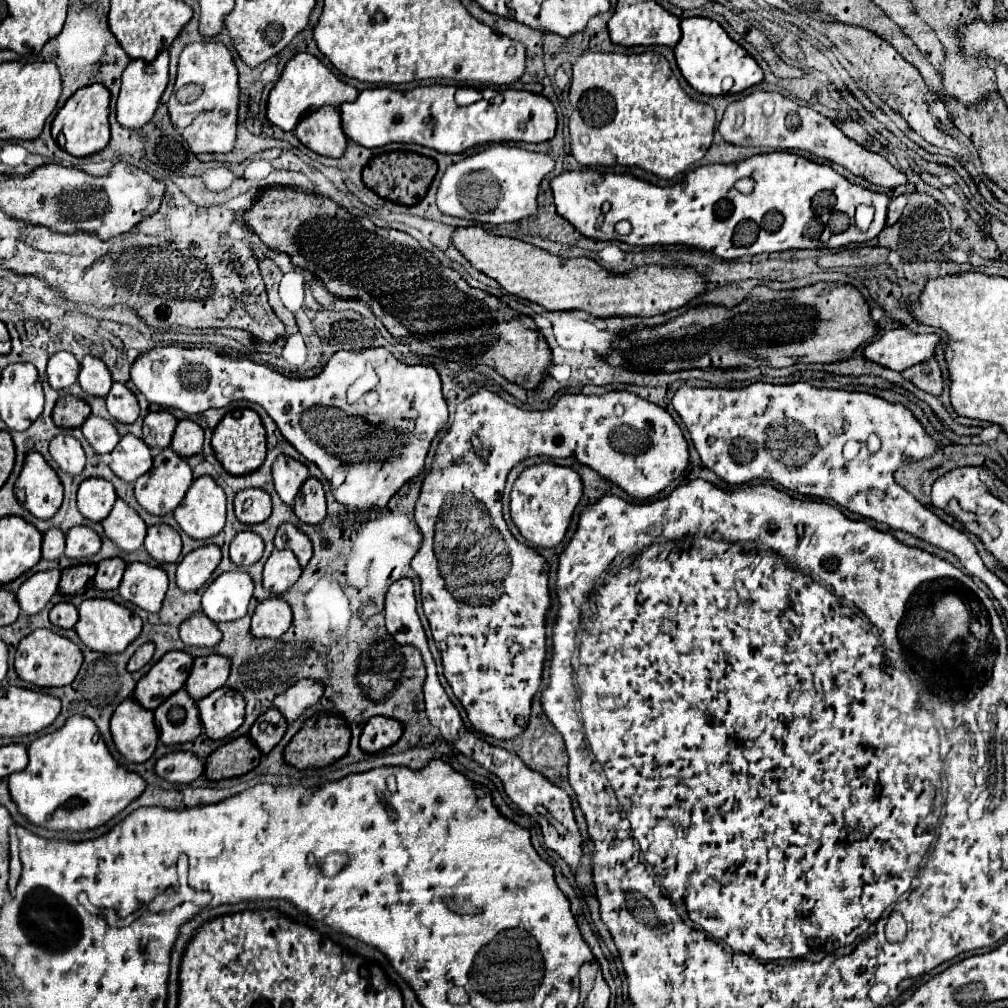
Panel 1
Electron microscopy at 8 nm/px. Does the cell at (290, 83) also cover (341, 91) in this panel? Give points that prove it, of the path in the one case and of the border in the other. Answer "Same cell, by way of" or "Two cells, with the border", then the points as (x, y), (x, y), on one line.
Same cell, by way of (302, 99)

